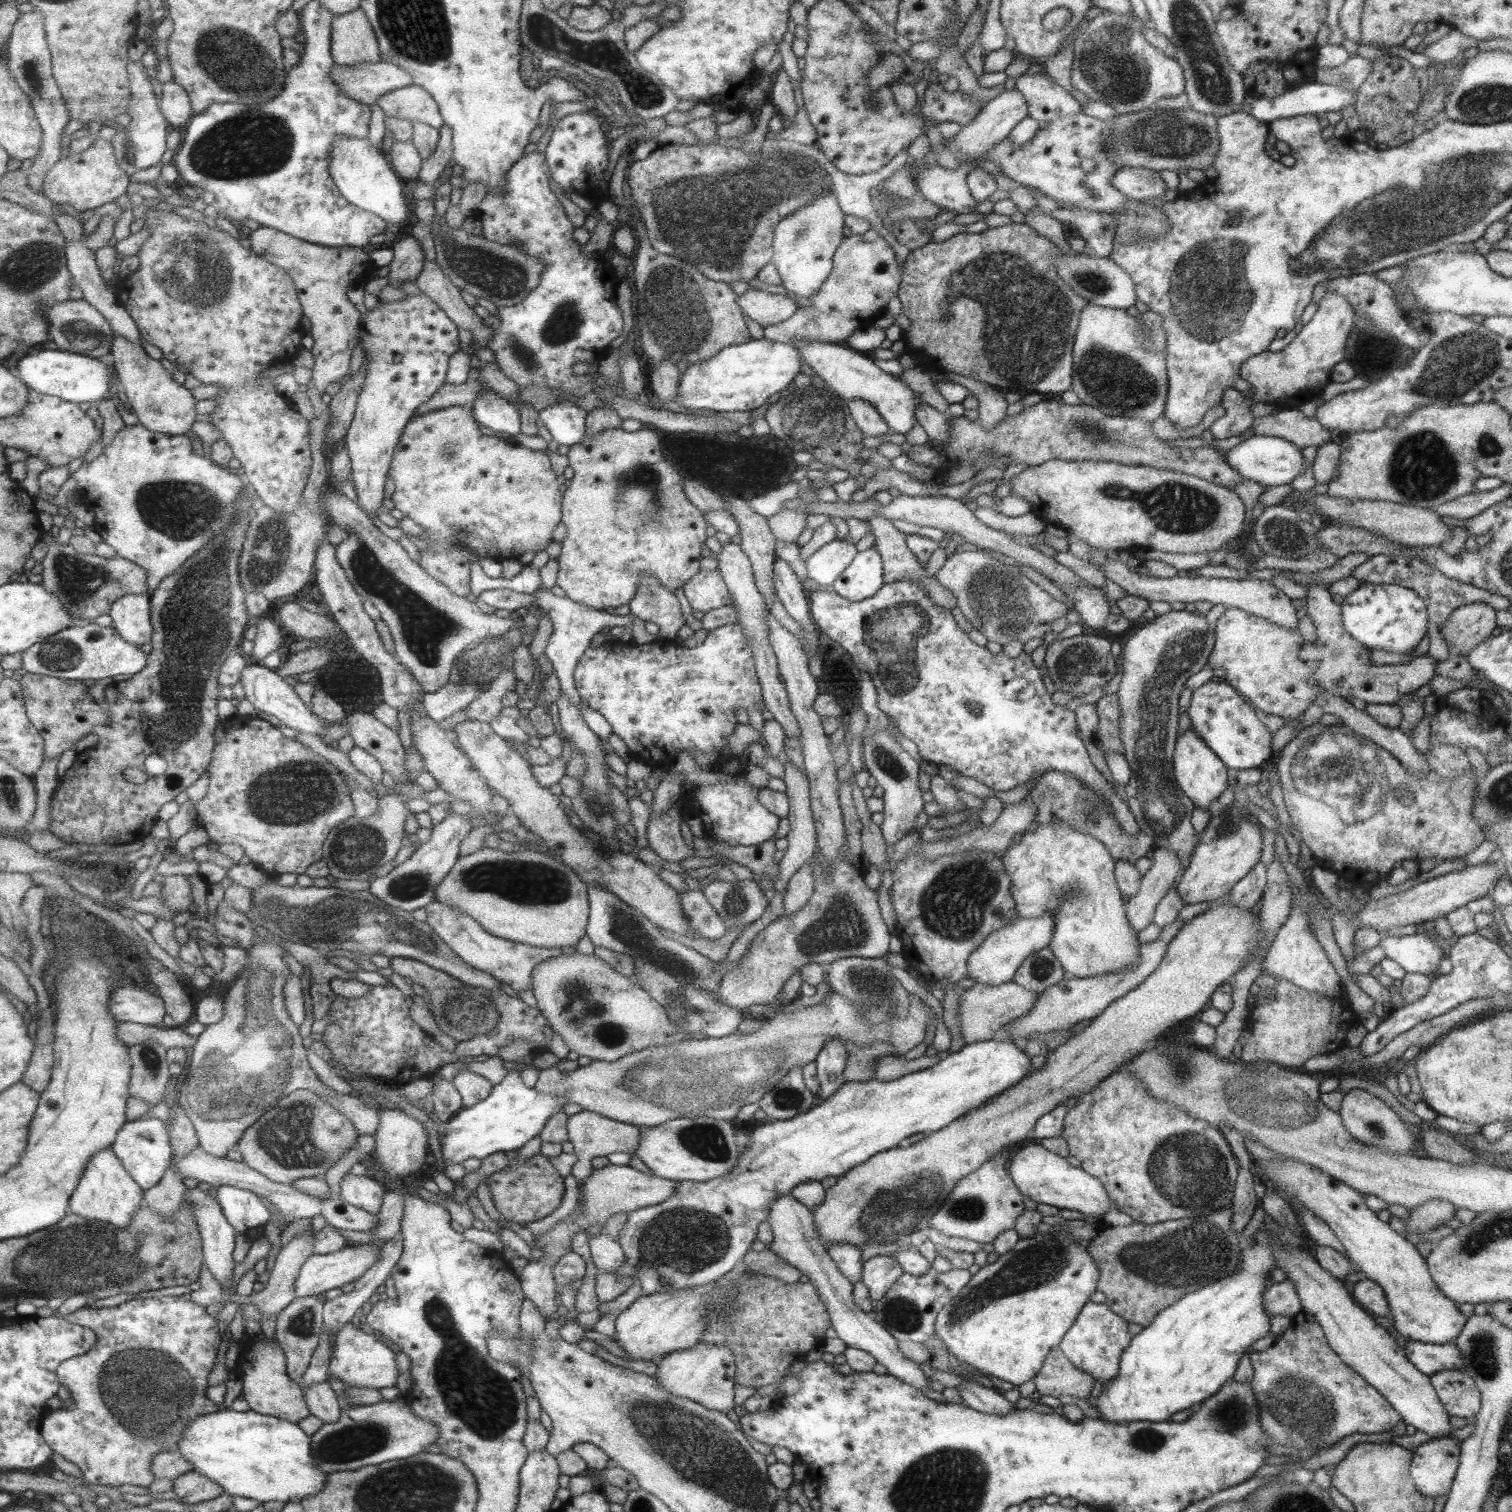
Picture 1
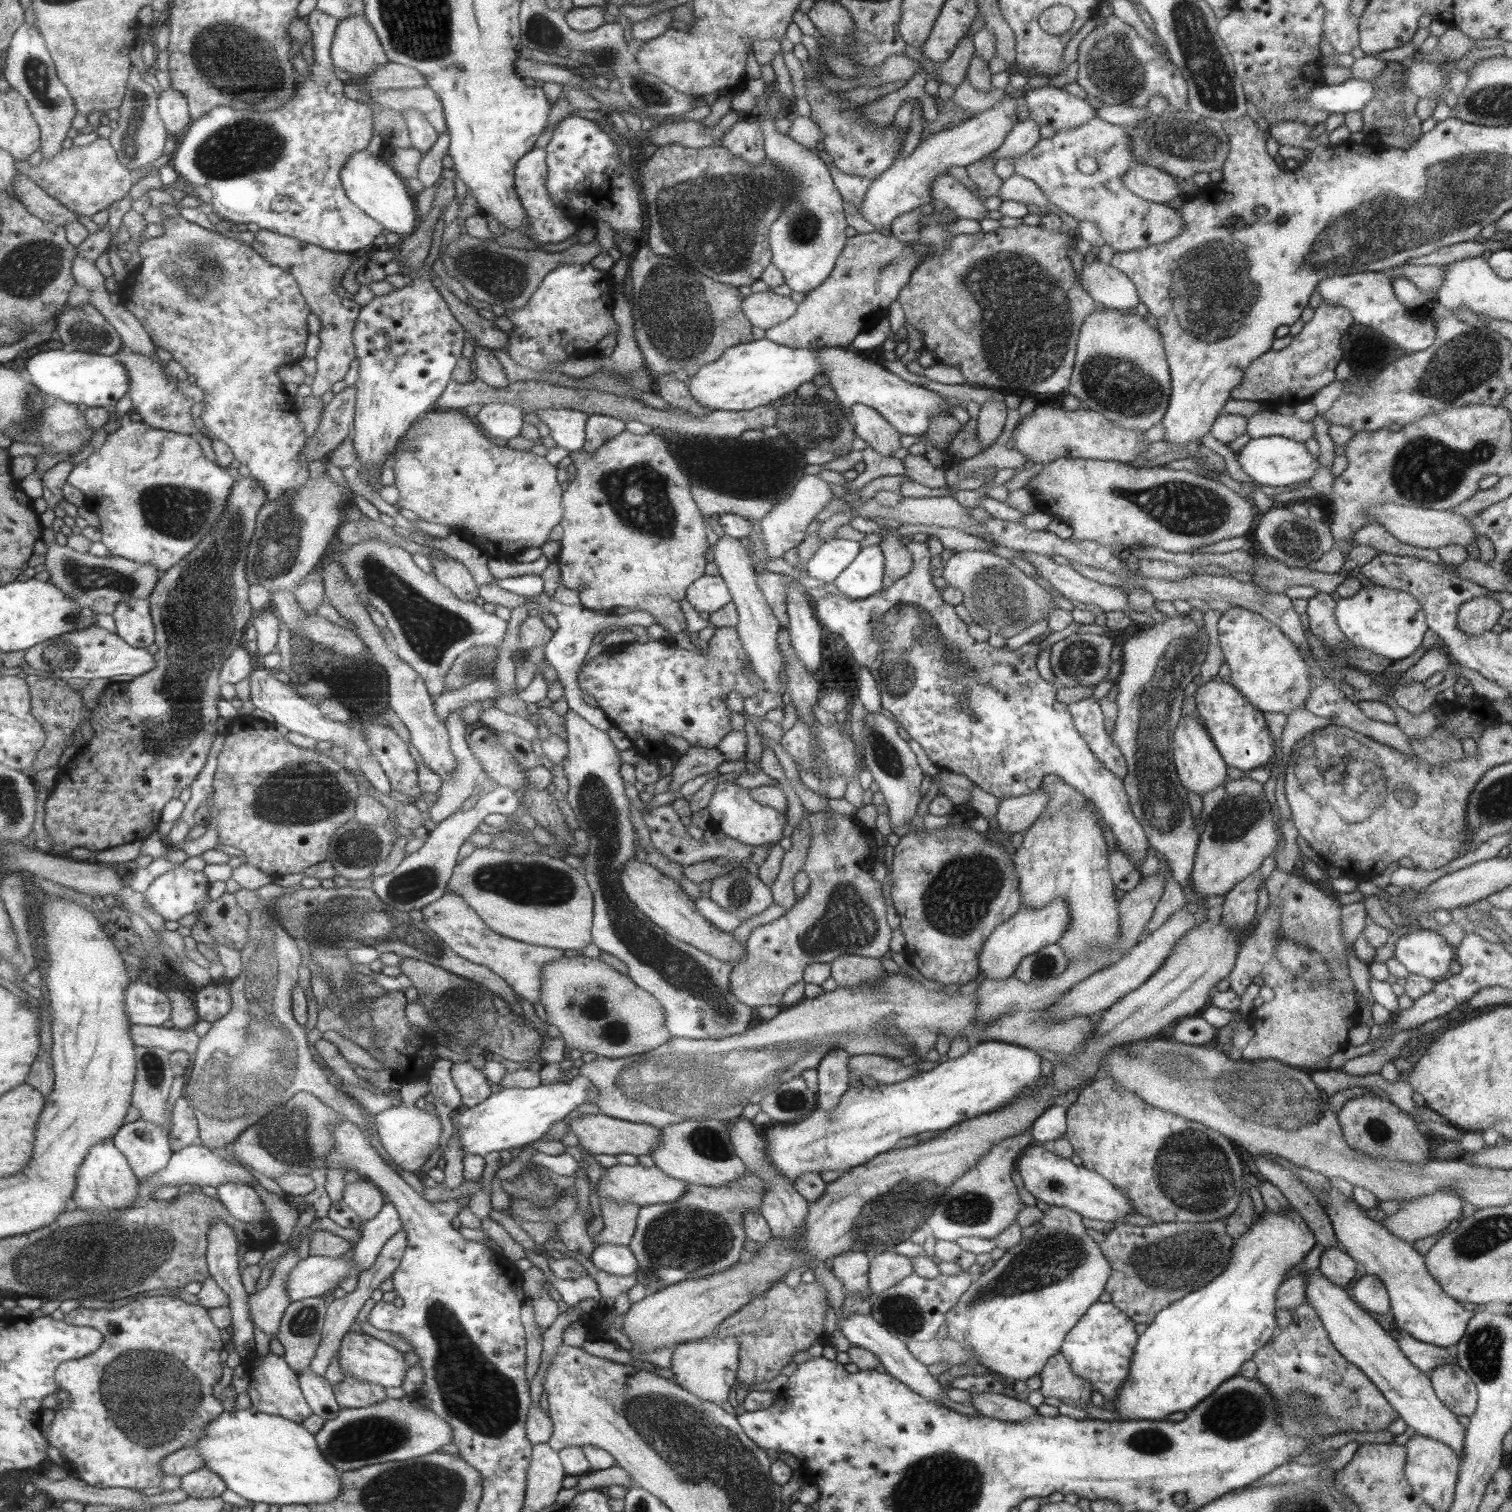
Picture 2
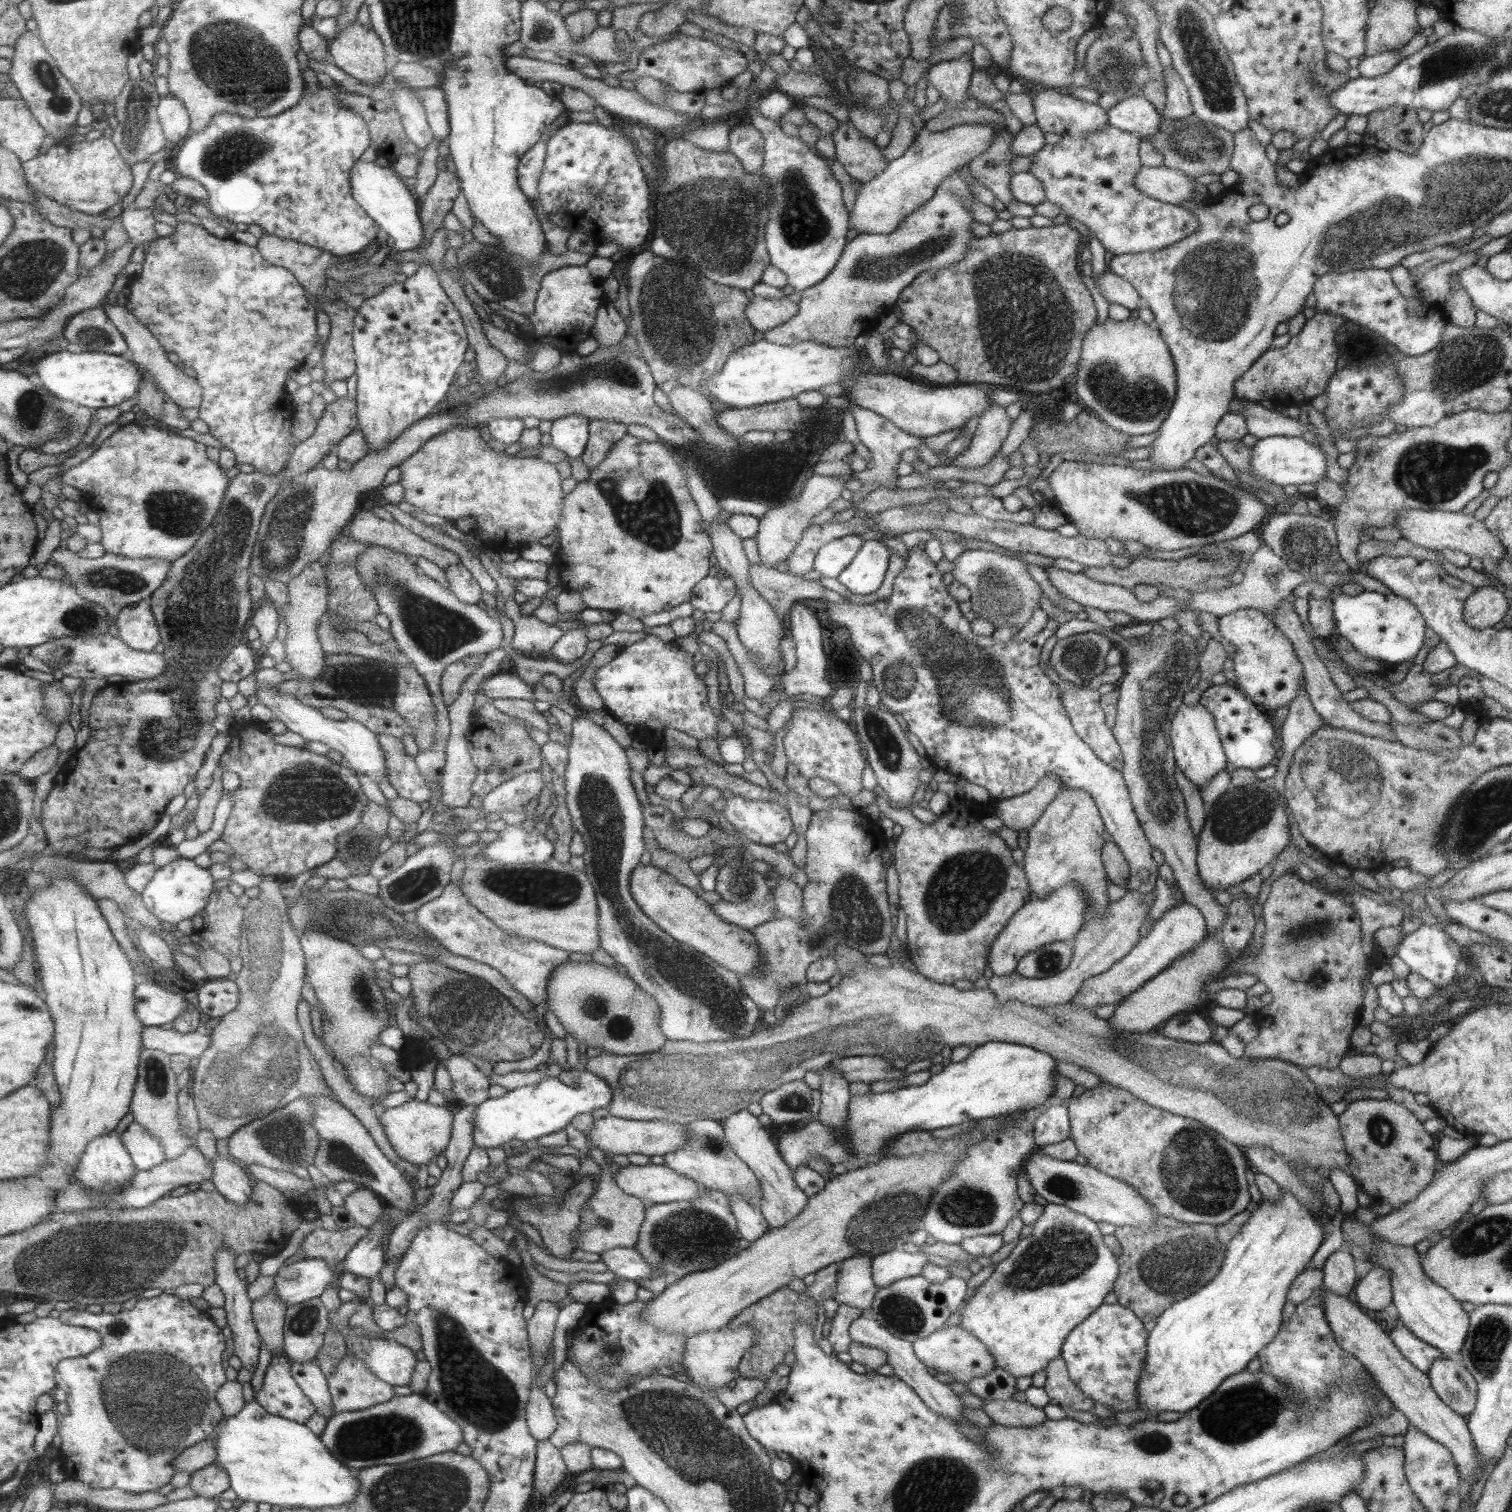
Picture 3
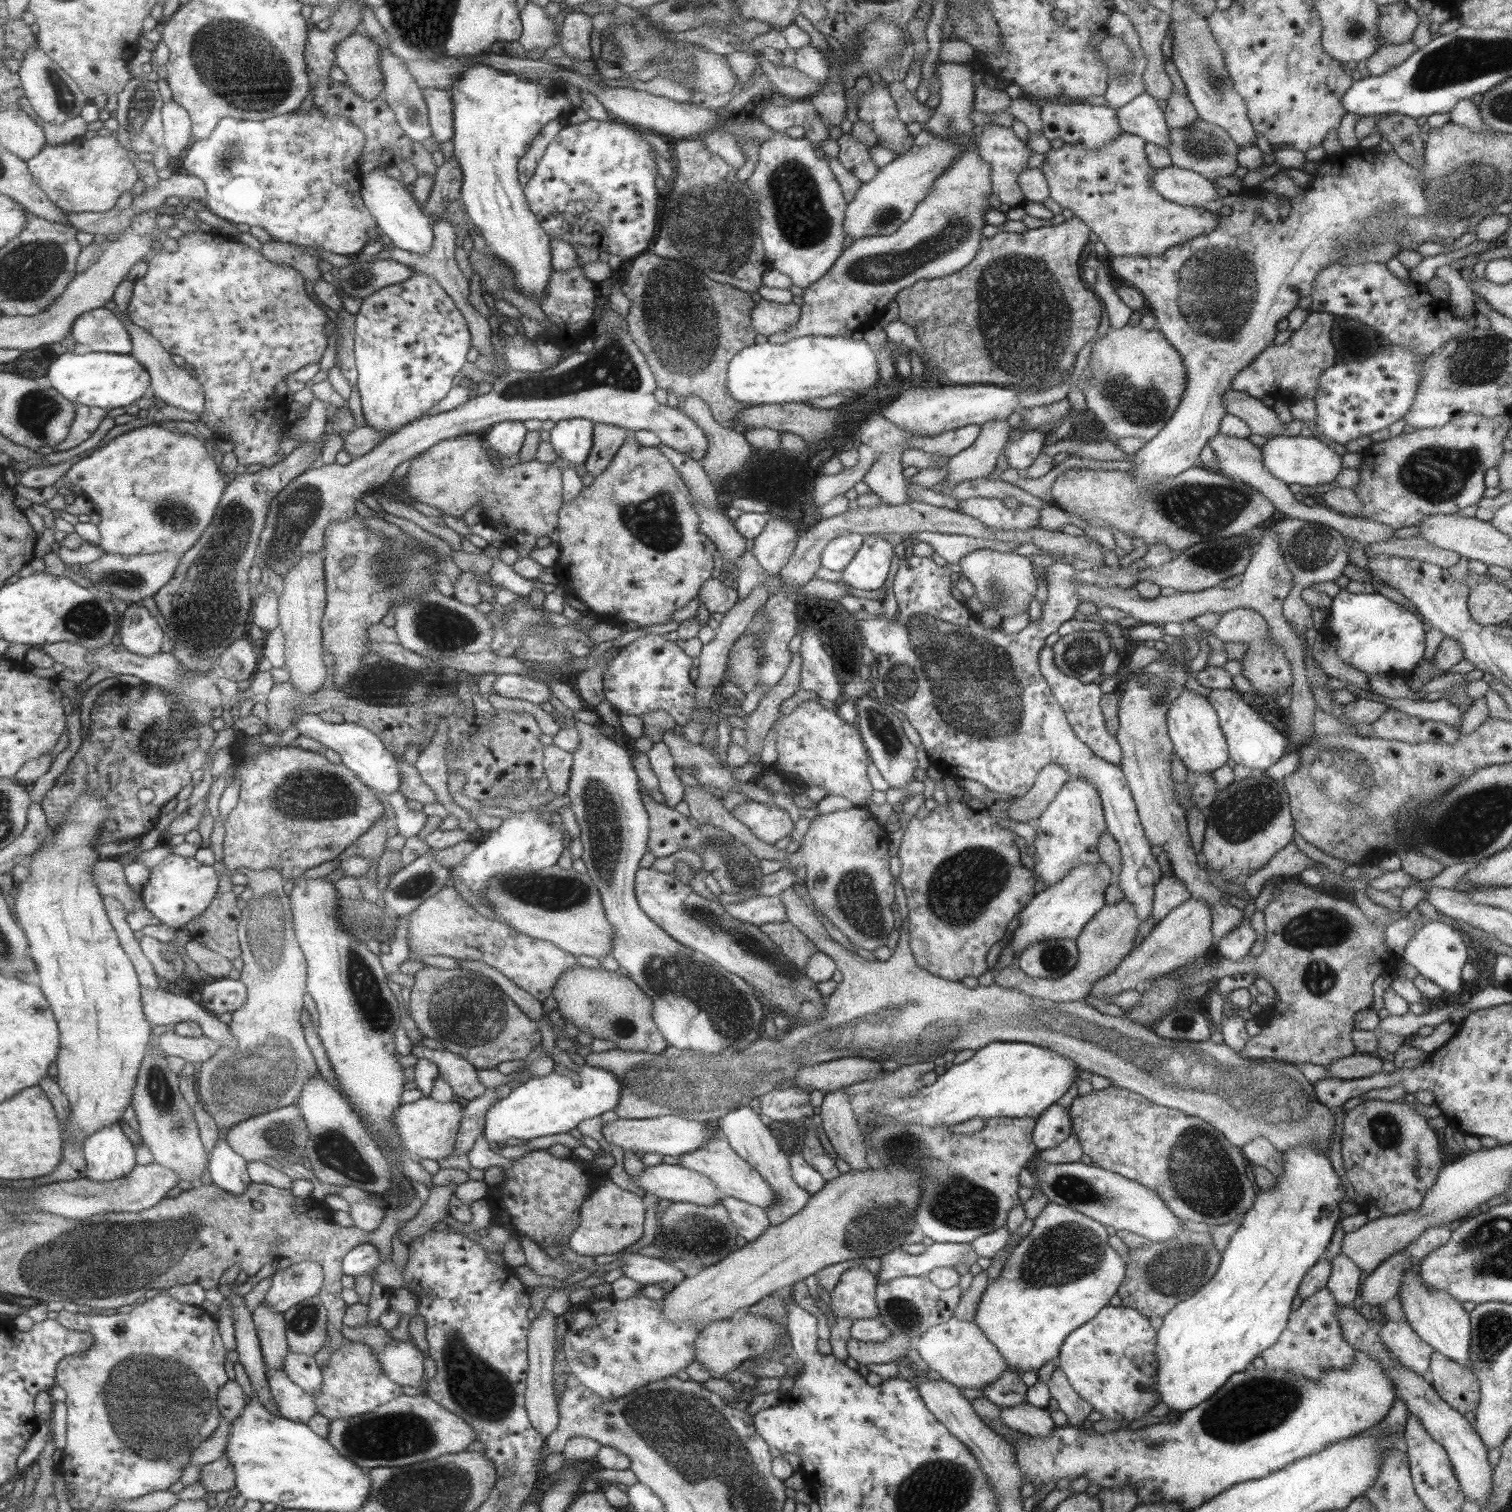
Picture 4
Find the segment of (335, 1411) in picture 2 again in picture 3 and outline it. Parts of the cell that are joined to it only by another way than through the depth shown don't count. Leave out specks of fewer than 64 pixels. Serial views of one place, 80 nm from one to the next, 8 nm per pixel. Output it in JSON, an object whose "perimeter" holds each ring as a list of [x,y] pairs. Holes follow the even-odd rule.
{"perimeter":[[[292,1362],[292,1376],[309,1399],[311,1410],[329,1419],[336,1415],[328,1376],[317,1362]]]}

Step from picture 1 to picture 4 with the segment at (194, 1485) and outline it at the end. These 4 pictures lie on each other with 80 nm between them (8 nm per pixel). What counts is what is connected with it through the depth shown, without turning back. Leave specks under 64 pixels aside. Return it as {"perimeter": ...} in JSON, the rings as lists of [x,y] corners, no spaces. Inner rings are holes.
{"perimeter":[[[223,1456],[200,1470],[200,1484],[208,1492],[227,1492],[236,1487],[237,1475],[235,1467],[228,1456]]]}

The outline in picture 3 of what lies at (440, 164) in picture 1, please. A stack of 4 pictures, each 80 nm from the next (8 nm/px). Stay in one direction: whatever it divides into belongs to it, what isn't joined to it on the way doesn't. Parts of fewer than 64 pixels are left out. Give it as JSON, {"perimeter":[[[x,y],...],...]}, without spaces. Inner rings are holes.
{"perimeter":[[[434,138],[429,146],[424,149],[423,158],[420,160],[420,168],[416,185],[412,188],[415,195],[422,200],[431,191],[431,188],[437,183],[439,179],[439,148],[443,144],[443,138]]]}

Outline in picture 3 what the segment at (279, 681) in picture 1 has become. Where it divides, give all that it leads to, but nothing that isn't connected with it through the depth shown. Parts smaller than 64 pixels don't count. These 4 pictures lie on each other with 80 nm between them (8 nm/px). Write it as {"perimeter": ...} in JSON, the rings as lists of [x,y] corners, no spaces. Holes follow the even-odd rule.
{"perimeter":[[[278,686],[259,687],[255,691],[261,705],[269,708],[273,717],[279,719],[287,726],[287,730],[302,735],[306,740],[317,740],[328,744],[333,750],[338,751],[343,756],[343,763],[357,772],[369,776],[375,783],[383,782],[385,778],[389,780],[389,769],[385,751],[379,744],[379,735],[362,722],[353,719],[338,721],[326,718],[321,709],[311,708],[309,704],[303,704],[299,698],[285,694]]]}

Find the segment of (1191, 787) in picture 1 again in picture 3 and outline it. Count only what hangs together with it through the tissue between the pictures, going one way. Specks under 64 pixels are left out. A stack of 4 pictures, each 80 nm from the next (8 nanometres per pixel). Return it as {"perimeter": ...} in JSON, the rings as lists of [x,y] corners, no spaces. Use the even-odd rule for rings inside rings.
{"perimeter":[[[1181,702],[1179,709],[1173,714],[1173,719],[1168,725],[1176,768],[1191,784],[1203,789],[1217,773],[1226,768],[1226,756],[1213,717],[1199,705],[1199,702],[1194,706],[1186,706]]]}

